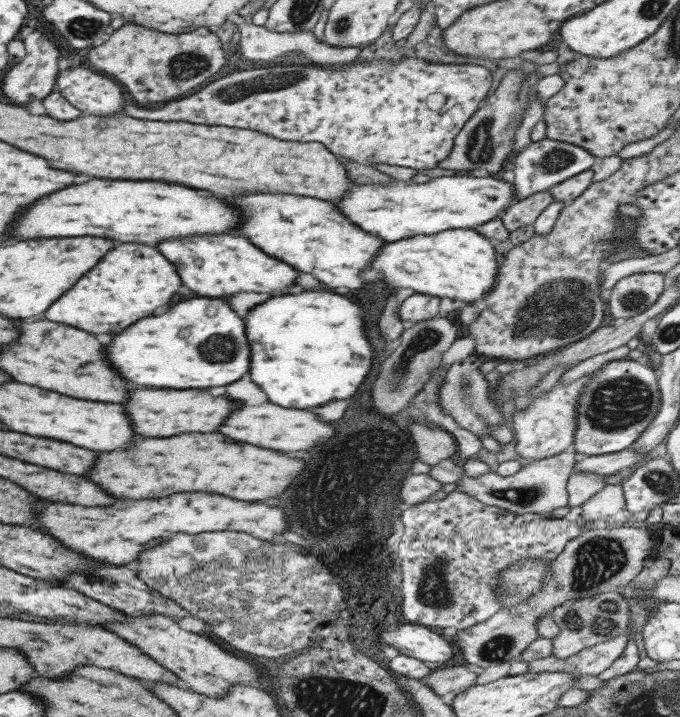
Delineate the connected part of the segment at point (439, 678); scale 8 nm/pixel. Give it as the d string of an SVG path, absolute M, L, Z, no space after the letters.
M447 665L443 669L431 668L428 676L424 676L423 684L427 684L436 695L447 694L473 684L478 672L476 669L460 665Z

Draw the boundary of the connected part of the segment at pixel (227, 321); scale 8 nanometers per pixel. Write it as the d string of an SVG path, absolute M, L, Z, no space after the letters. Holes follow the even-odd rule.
M191 298L173 304L165 314L141 318L135 324L127 326L123 332L113 336L113 342L107 344L107 360L113 364L113 368L119 372L121 378L143 384L143 386L155 386L155 388L213 388L213 386L227 386L235 380L239 380L249 370L249 346L243 336L243 320L229 310L227 302L223 300L211 300L211 298ZM221 340L229 342L231 350L223 350L223 356L219 356Z

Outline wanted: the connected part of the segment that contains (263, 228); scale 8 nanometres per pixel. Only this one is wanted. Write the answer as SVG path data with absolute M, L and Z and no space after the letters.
M243 192L224 199L240 212L240 222L232 234L243 237L265 254L279 258L297 270L317 276L317 280L329 288L363 288L365 281L359 274L368 268L382 244L386 243L354 226L329 201L277 192Z

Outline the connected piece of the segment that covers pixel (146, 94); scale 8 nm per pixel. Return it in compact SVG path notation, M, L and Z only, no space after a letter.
M123 24L109 36L107 42L91 48L87 60L97 70L123 84L137 106L144 107L151 102L173 101L195 90L223 66L225 55L219 38L207 27L181 34L165 34L137 24Z

